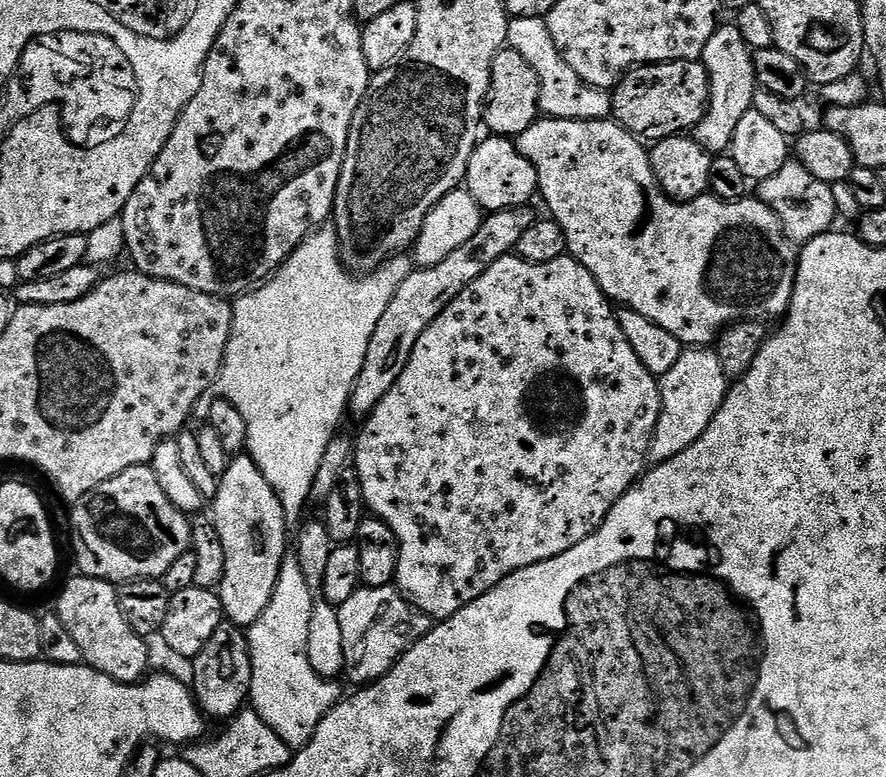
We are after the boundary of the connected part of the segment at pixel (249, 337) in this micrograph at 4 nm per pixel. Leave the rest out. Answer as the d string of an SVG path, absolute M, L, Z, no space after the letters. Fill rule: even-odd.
M321 226L297 246L294 254L290 254L288 261L273 276L268 277L263 284L253 288L251 292L245 292L235 301L232 310L232 333L230 334L230 342L226 346L224 365L220 368L220 378L215 380L206 394L195 404L193 417L200 419L200 422L207 421L210 406L219 399L228 400L234 406L238 406L242 418L246 418L247 455L252 457L266 481L276 491L277 498L281 500L288 518L294 518L309 503L311 486L314 485L314 478L317 477L322 456L332 438L337 435L338 429L336 427L339 426L340 419L346 416L348 412L348 399L352 396L352 387L362 370L362 362L366 362L366 352L370 350L370 338L374 338L374 326L378 326L378 318L382 318L382 314L386 314L386 306L390 306L390 298L394 298L394 294L398 294L398 286L402 286L402 282L406 282L406 278L412 271L414 271L413 257L408 254L397 254L390 257L385 264L380 265L373 272L353 274L345 268L344 262L340 258L340 240L336 237L335 227Z

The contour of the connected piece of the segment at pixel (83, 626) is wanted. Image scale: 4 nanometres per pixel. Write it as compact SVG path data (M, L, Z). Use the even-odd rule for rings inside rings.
M76 574L76 577L61 590L60 601L54 605L54 611L62 618L66 630L70 630L74 642L78 642L84 663L89 668L123 684L135 684L145 679L149 671L149 641L137 634L130 622L126 622L117 585L93 576Z

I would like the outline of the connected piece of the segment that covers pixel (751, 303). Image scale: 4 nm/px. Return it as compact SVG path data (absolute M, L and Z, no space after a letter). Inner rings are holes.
M537 118L534 123L526 130L522 130L522 134L515 137L514 143L520 152L534 166L534 170L538 174L542 185L542 196L544 192L544 200L548 203L548 208L553 217L559 218L562 226L562 234L566 234L566 242L568 243L567 255L577 260L582 266L586 266L586 270L590 270L590 274L598 282L598 286L603 290L609 301L615 302L620 308L629 308L632 312L642 314L642 318L650 318L650 322L654 322L658 326L662 326L662 330L670 330L670 334L674 334L674 338L680 340L684 346L708 346L719 337L724 329L729 328L731 324L739 324L741 320L758 320L761 322L772 322L772 319L783 317L787 313L788 307L792 304L792 295L794 294L794 282L796 281L796 261L798 259L797 245L788 239L786 233L782 230L782 222L778 222L778 214L774 214L774 210L770 210L770 206L766 206L759 198L745 198L742 200L719 200L718 197L711 194L705 194L694 198L693 200L679 201L672 200L660 188L658 178L654 178L654 170L650 166L650 158L648 157L649 149L632 133L627 132L622 125L617 124L615 120L609 118L606 120L554 120L551 118Z

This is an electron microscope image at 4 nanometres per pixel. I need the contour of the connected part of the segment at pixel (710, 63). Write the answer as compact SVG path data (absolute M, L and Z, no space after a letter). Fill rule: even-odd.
M721 23L710 34L710 42L706 42L702 57L702 67L708 72L708 108L694 125L694 138L702 145L707 152L713 154L724 154L729 151L734 138L734 130L738 122L745 117L746 112L753 109L754 94L758 91L756 75L754 74L753 49L749 48L746 38L742 38L742 30L736 28L735 23Z

